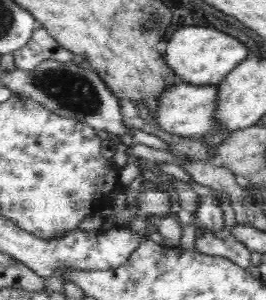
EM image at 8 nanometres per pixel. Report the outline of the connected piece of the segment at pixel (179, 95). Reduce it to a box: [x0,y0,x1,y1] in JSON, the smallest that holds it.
[151,81,219,137]

